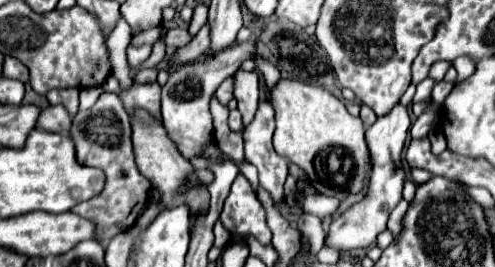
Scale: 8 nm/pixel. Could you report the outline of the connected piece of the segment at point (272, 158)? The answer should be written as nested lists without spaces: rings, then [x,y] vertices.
[[[261,101],[253,123],[243,133],[245,159],[259,169],[259,185],[271,193],[275,203],[279,203],[283,201],[283,183],[289,175],[289,163],[275,153],[273,131],[273,109],[265,107],[265,101]]]

